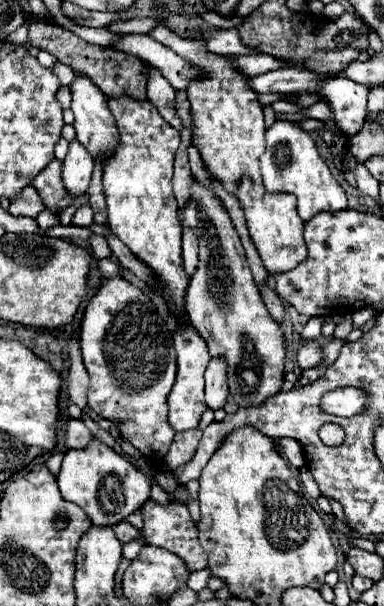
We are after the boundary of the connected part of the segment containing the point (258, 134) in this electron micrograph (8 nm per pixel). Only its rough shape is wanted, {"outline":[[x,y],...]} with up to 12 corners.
{"outline":[[148,36],[202,70],[186,92],[192,144],[232,194],[262,184],[262,104],[236,56]]}

